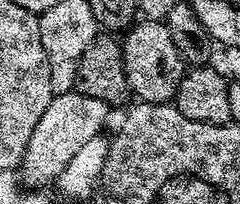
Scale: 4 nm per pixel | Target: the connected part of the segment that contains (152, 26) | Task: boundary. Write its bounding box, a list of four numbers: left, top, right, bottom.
[122,18,186,104]

